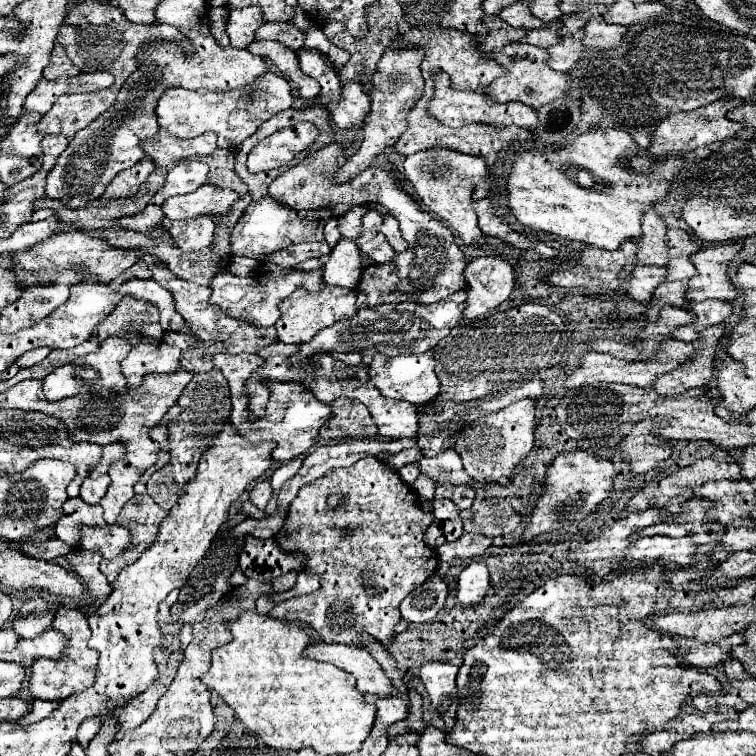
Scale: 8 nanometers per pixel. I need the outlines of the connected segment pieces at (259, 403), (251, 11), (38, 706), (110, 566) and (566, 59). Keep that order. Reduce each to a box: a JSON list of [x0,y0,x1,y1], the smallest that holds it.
[[249,379,269,417],[225,7,261,49],[17,700,60,725],[101,559,123,583],[549,30,587,71]]

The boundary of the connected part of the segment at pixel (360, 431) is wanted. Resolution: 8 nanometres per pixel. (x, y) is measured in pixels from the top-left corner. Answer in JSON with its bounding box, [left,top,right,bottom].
[321,397,378,441]

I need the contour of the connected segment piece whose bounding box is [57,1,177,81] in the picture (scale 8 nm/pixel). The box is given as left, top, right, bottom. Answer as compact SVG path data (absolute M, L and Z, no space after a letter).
M83 1L73 5L69 15L69 29L59 29L57 35L57 43L65 45L69 59L81 71L97 71L99 67L105 67L105 71L115 75L115 81L127 81L127 77L137 69L137 51L141 51L141 47L151 39L177 39L177 29L159 23L131 23L115 3L101 1Z

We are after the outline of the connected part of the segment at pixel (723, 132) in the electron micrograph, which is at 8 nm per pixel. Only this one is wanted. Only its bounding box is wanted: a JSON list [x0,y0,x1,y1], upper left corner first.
[648,97,743,158]

